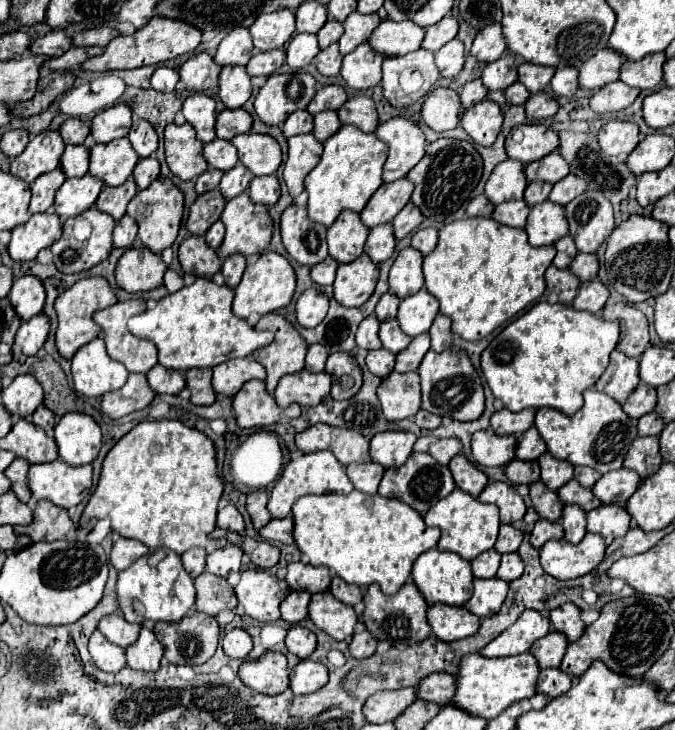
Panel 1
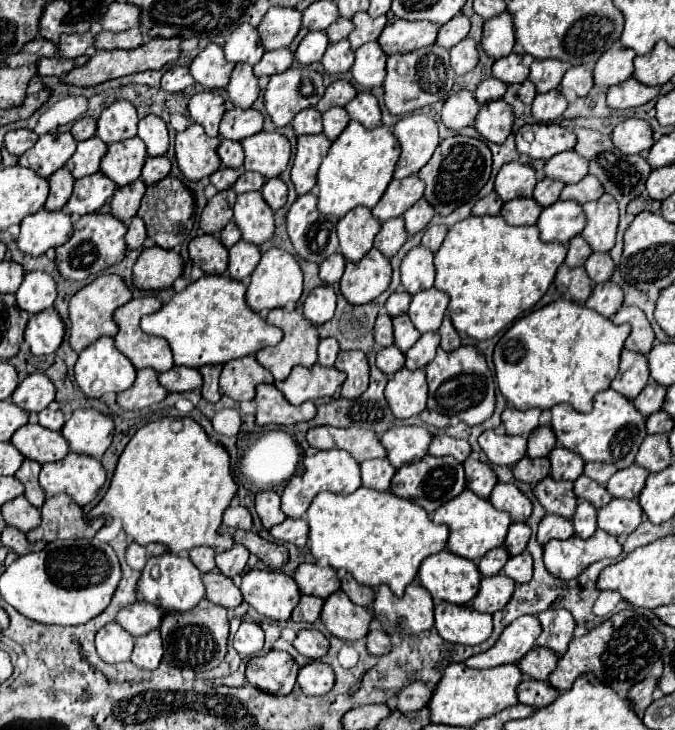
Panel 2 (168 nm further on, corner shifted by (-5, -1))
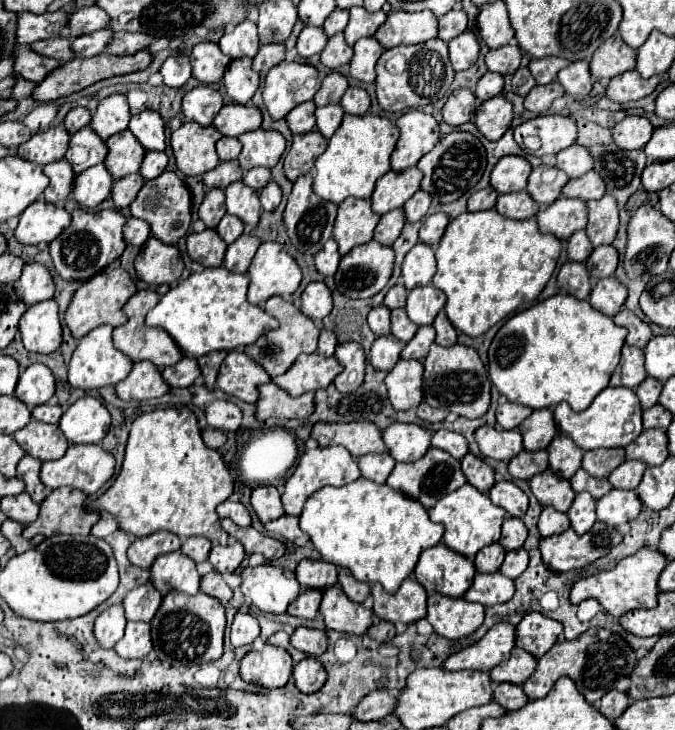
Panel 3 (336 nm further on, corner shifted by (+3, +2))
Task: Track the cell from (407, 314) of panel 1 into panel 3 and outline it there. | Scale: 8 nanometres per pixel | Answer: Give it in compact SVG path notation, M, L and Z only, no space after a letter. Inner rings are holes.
M417 286L407 296L407 314L417 326L433 324L437 312L445 306L445 294L433 286Z

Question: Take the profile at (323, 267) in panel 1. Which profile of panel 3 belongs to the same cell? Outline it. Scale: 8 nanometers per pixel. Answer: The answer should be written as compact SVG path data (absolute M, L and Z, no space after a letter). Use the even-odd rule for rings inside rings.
M329 238L327 244L317 252L315 256L315 266L321 274L325 276L333 276L337 272L337 266L339 266L339 260L341 260L341 254L337 252L337 242L335 238Z

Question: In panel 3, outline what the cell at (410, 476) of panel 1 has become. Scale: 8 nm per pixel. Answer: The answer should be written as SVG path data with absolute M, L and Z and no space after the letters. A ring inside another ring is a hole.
M429 448L429 452L415 460L415 462L405 462L405 464L397 464L391 472L391 476L387 478L387 484L415 500L419 500L423 504L423 508L433 508L435 502L439 498L443 498L445 494L455 492L457 488L461 488L463 484L467 484L465 474L461 472L461 462L455 460L451 454L447 454L445 450L439 448Z

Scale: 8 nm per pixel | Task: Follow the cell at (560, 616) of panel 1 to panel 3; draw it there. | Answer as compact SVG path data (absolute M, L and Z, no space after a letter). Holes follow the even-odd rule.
M531 612L525 614L515 628L515 646L527 650L535 658L541 658L557 642L557 636L561 632L563 626L559 626L559 622L539 612Z

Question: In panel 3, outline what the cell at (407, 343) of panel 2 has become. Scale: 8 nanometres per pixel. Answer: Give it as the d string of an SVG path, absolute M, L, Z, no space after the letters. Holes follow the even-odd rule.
M397 308L391 312L391 334L395 338L399 338L401 342L409 342L415 332L417 332L419 326L415 326L409 318L407 318L407 312L403 308Z

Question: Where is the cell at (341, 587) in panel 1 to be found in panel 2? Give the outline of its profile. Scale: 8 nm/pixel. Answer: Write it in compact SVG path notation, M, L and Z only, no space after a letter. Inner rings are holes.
M349 573L343 575L341 579L341 591L355 603L355 605L361 605L361 607L367 607L373 603L373 589L371 587L365 587L365 585L359 585Z

